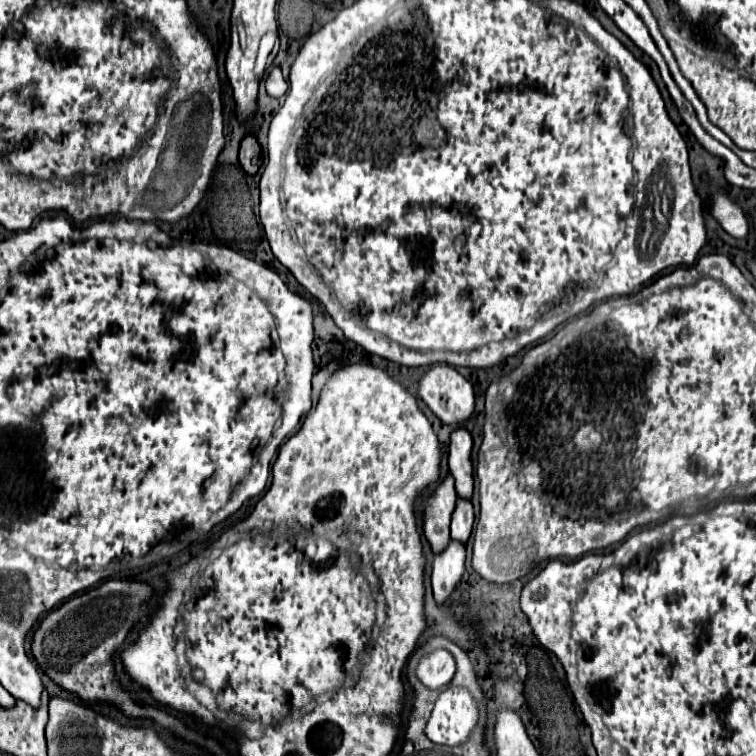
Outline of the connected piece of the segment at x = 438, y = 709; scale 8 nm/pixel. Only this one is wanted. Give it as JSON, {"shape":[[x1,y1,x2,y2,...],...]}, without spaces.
{"shape":[[448,685,436,699,426,737,438,745,462,745,478,723,478,703,466,687]]}

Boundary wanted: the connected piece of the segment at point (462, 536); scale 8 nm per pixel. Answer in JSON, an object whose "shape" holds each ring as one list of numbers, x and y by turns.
{"shape":[[458,499,456,511,452,515,452,539,458,543,468,543,468,537,472,533,472,525,474,525,474,511,472,511,472,503]]}

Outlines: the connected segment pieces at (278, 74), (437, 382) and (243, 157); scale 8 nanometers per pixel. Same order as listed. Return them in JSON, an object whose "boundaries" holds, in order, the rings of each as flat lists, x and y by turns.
{"boundaries":[[[272,69,268,79,266,79,266,93,270,97,282,97,286,93,286,89,288,89,288,83,284,81,282,71,280,69]],[[434,365,420,379,420,397,450,427,466,425,476,413,472,385,450,365]],[[246,135,240,145,240,165,248,175,256,175,260,167,260,145,254,135]]]}

